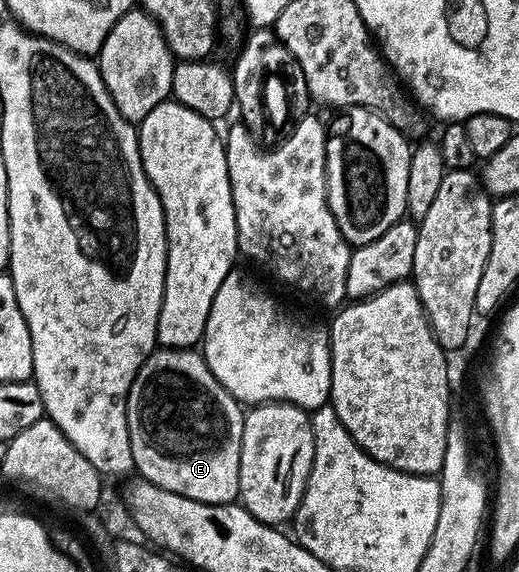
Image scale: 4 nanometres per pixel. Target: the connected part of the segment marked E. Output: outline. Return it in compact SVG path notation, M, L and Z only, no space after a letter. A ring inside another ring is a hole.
M196 348L154 349L131 383L125 414L133 467L144 480L199 503L232 505L240 498L239 455L246 410L211 375Z

